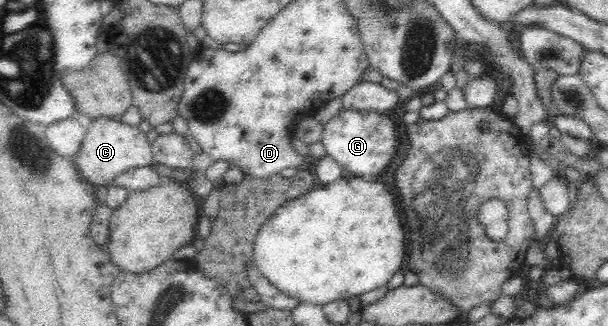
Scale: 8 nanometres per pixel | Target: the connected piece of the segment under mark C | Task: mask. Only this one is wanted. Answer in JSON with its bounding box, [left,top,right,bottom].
[73,118,154,188]

